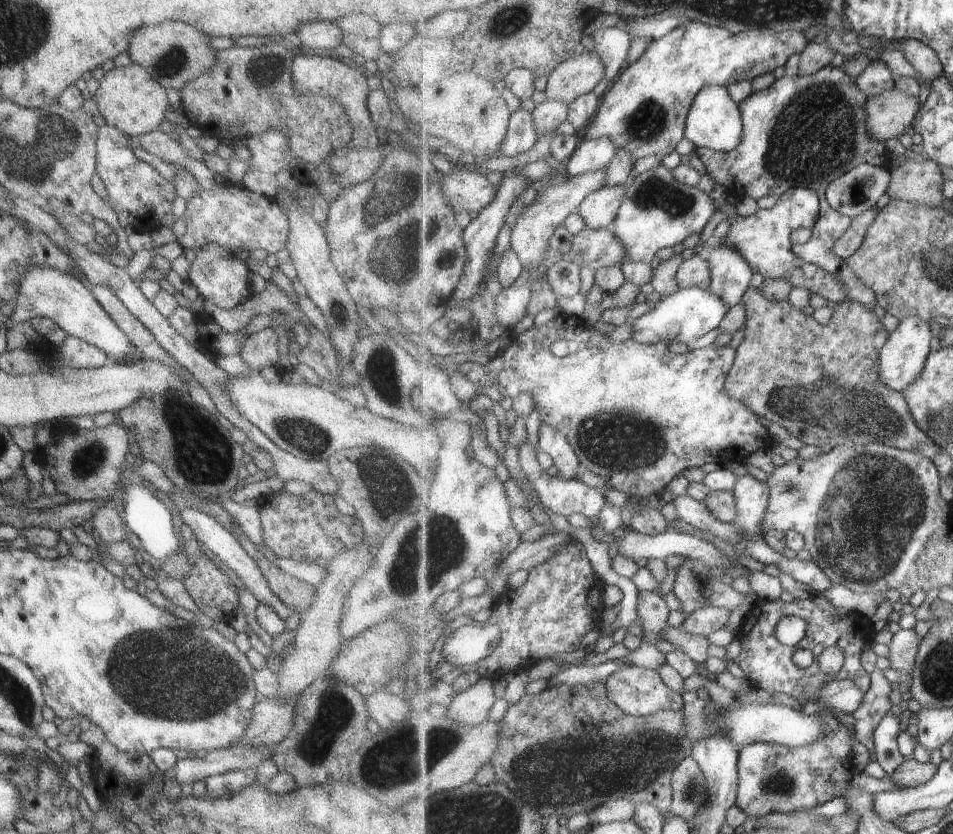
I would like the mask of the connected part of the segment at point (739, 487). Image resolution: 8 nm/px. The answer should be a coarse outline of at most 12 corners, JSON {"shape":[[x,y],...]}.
{"shape":[[747,473],[738,477],[738,515],[744,535],[763,535],[770,486]]}

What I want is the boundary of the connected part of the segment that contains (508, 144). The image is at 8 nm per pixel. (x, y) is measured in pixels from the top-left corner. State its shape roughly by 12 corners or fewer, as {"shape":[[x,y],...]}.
{"shape":[[532,108],[512,112],[500,152],[506,156],[531,150],[537,138]]}

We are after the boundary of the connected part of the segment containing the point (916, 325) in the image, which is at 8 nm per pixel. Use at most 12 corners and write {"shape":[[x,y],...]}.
{"shape":[[899,322],[880,352],[882,381],[904,392],[922,374],[934,334]]}

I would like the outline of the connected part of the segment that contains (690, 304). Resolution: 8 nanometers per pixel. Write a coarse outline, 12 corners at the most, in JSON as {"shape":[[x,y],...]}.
{"shape":[[682,288],[633,320],[638,343],[689,344],[728,308],[708,288]]}

